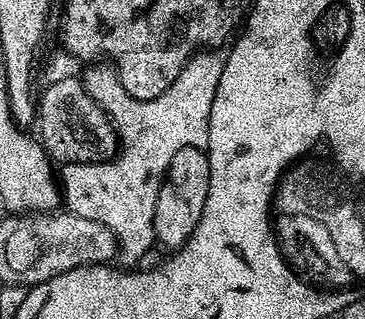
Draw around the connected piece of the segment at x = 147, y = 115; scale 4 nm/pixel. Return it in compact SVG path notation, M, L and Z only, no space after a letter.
M202 50L190 57L190 61L186 63L186 68L180 70L180 74L176 78L176 82L172 82L172 86L168 86L168 90L164 90L164 94L160 94L151 100L137 100L132 98L132 94L128 94L128 90L124 90L124 86L120 82L117 71L109 63L94 62L89 65L90 68L86 72L86 76L81 77L84 87L88 90L88 94L96 101L101 108L106 111L110 121L114 123L120 141L120 151L117 157L113 160L101 160L99 164L67 164L60 172L60 196L64 201L64 208L67 212L75 212L80 218L92 218L92 222L100 222L104 226L108 226L108 230L112 230L112 234L116 234L118 239L118 247L120 249L120 260L123 260L123 265L134 266L137 260L142 260L146 256L146 251L150 247L155 247L154 239L154 215L156 214L156 198L160 194L160 186L162 181L166 179L166 171L172 162L172 154L176 154L176 150L181 148L201 148L205 149L208 142L208 122L212 114L212 98L216 98L216 86L220 86L220 74L224 74L224 66L226 65L226 57L218 50Z

